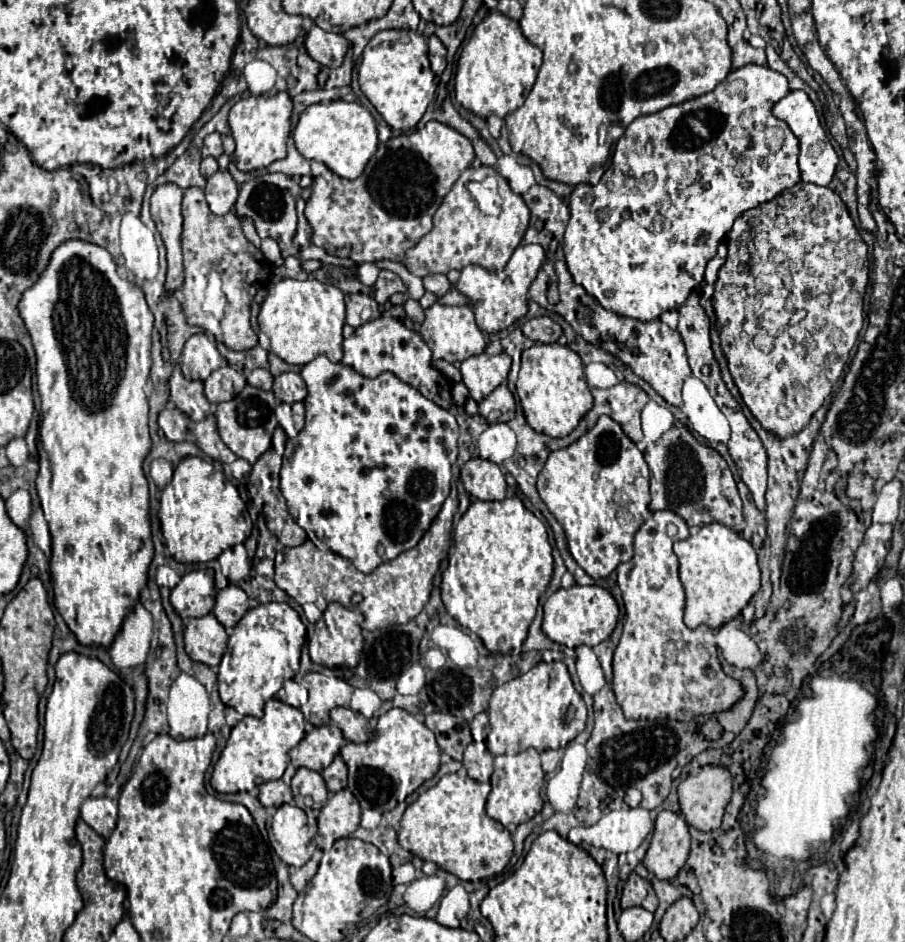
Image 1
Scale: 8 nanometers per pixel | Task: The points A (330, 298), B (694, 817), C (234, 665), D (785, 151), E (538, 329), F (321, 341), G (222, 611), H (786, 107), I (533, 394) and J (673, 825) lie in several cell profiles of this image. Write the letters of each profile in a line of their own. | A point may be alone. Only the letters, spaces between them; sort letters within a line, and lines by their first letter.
A F
B
C
D
E
G
H
I
J

